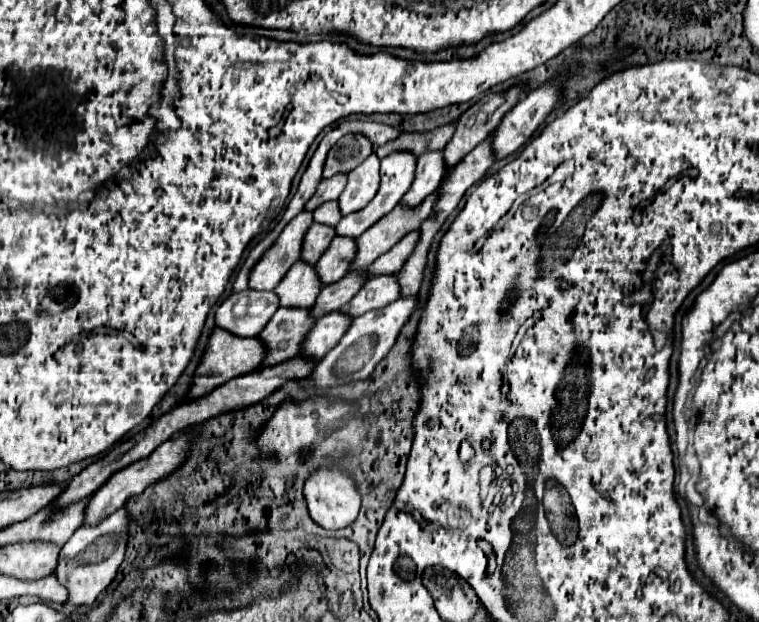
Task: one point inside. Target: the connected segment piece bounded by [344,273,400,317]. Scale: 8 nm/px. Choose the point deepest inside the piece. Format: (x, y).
(379, 291)

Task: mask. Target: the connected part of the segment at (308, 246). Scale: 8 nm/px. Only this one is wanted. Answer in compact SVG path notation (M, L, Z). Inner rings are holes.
M314 223L304 237L302 259L308 263L316 263L316 259L320 259L320 255L328 249L328 243L334 237L336 237L336 227L324 227L322 223Z

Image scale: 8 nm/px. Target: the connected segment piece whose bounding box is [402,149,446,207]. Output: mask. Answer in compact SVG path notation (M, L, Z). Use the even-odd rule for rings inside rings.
M444 149L440 151L428 151L428 155L420 155L418 167L416 167L416 179L410 187L410 191L404 195L402 203L416 207L422 203L426 195L430 195L438 185L440 179L444 177Z

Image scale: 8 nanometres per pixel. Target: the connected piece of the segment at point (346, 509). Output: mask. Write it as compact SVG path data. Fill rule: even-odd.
M340 471L314 473L304 485L304 495L312 519L324 529L340 529L340 523L352 523L361 508L352 477Z

